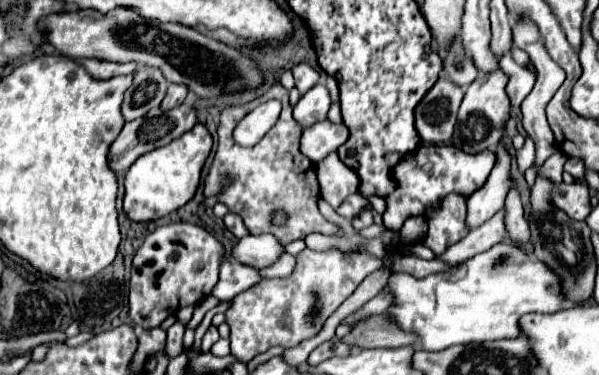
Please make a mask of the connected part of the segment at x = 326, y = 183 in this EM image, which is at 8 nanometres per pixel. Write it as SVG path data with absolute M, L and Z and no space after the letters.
M331 152L325 160L317 164L317 178L321 186L321 196L333 208L339 208L343 200L359 192L359 186L361 186L359 176L339 160L337 152Z

